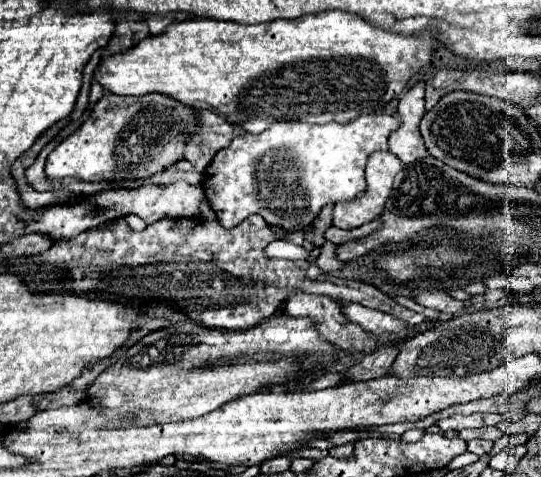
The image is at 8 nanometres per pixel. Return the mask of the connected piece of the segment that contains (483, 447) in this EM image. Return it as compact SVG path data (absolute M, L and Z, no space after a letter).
M470 440L468 450L478 454L478 456L484 456L484 454L488 454L492 450L492 442L488 442L488 440Z

